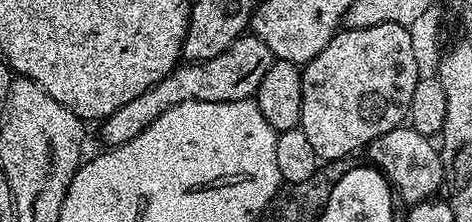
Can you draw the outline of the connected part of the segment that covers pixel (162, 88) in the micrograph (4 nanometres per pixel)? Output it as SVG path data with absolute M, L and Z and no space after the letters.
M244 33L223 53L217 57L207 58L201 63L186 62L176 66L157 85L145 89L141 97L133 97L121 109L117 109L102 120L103 139L108 148L125 145L125 141L133 141L137 133L145 133L165 109L185 101L237 101L252 98L265 73L274 63L274 55L260 38L253 33Z

